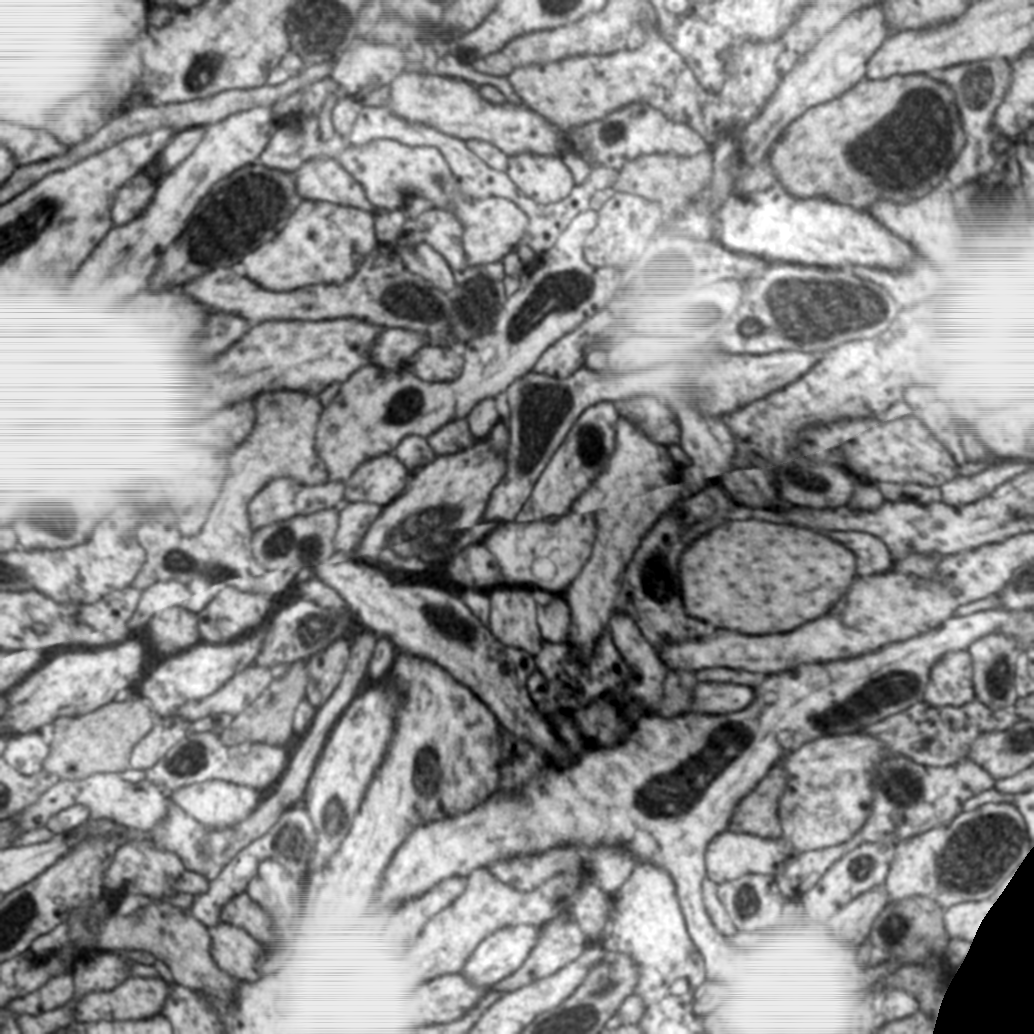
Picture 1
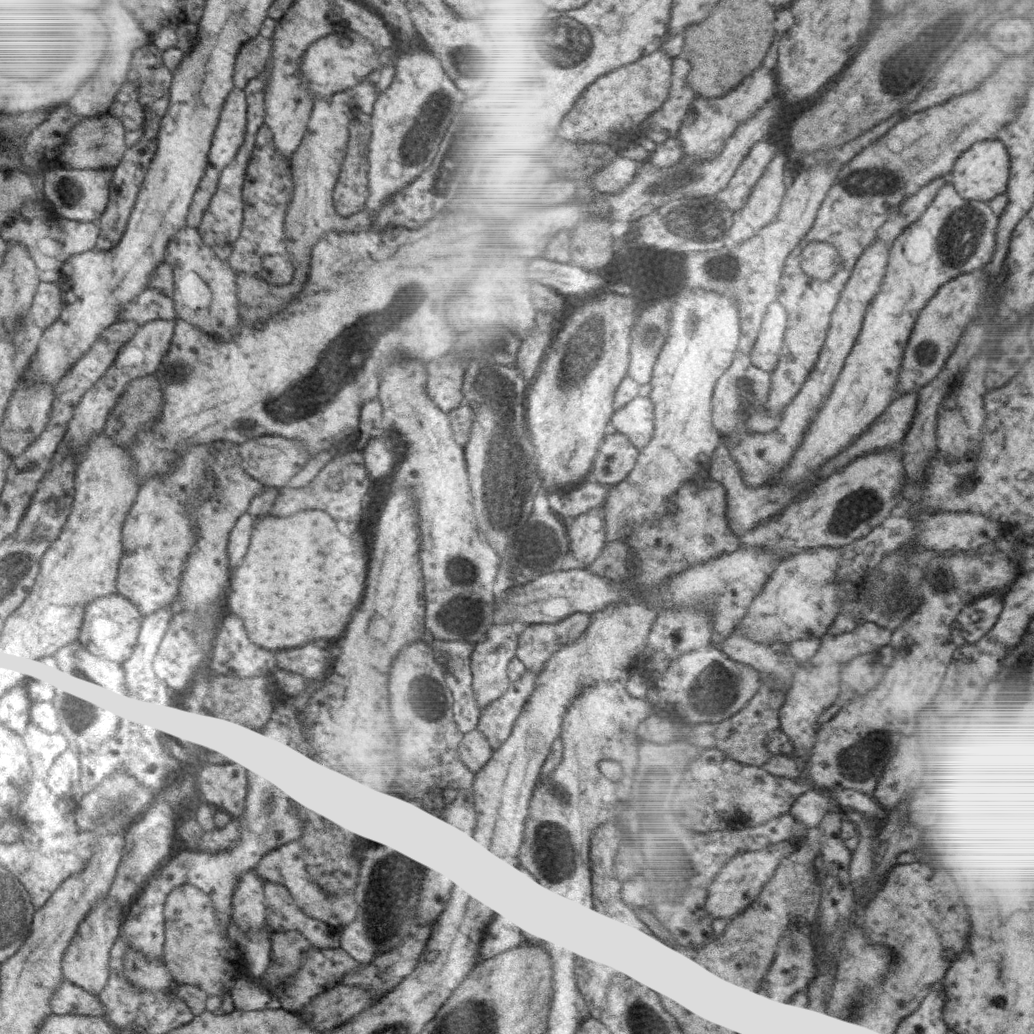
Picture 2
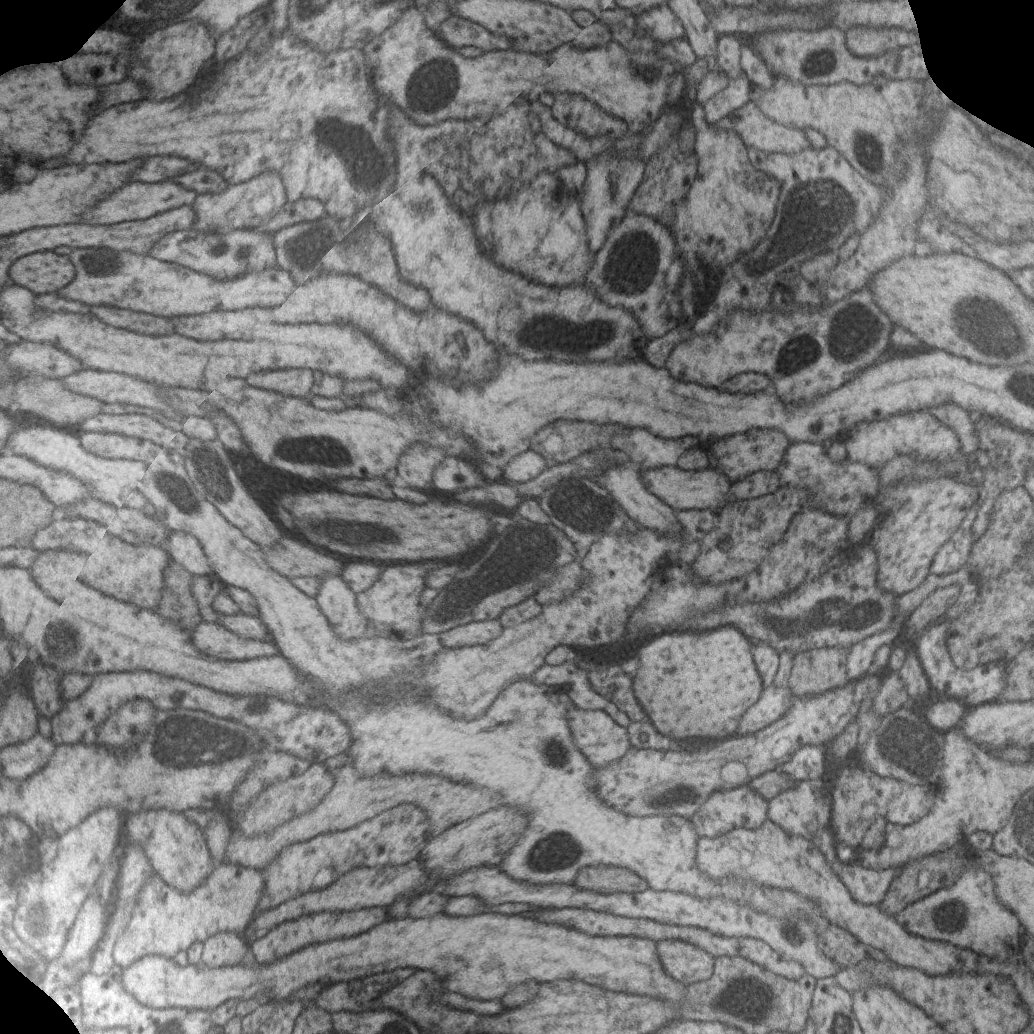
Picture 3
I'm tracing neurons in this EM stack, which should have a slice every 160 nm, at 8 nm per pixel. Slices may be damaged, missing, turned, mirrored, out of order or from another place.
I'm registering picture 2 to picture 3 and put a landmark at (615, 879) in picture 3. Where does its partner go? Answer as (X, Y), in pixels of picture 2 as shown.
(127, 408)

